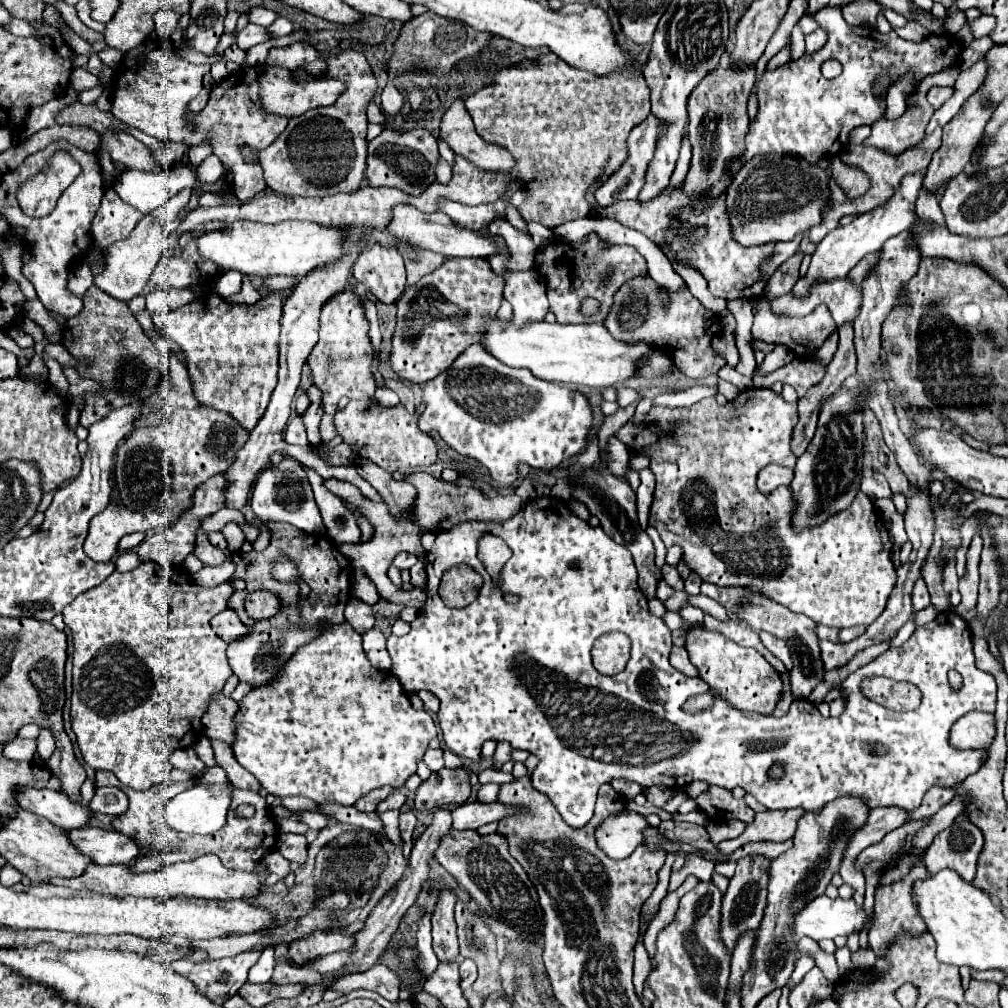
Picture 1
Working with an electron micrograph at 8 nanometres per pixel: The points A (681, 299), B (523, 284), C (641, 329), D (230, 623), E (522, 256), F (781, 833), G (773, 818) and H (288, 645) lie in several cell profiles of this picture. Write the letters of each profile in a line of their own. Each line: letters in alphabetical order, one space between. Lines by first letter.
A C
B
D
E
F G
H

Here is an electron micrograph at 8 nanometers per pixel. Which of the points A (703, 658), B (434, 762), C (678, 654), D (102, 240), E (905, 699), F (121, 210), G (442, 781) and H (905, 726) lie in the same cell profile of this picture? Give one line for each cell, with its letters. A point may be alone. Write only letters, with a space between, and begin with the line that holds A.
A
B
C
D F
E
G
H

